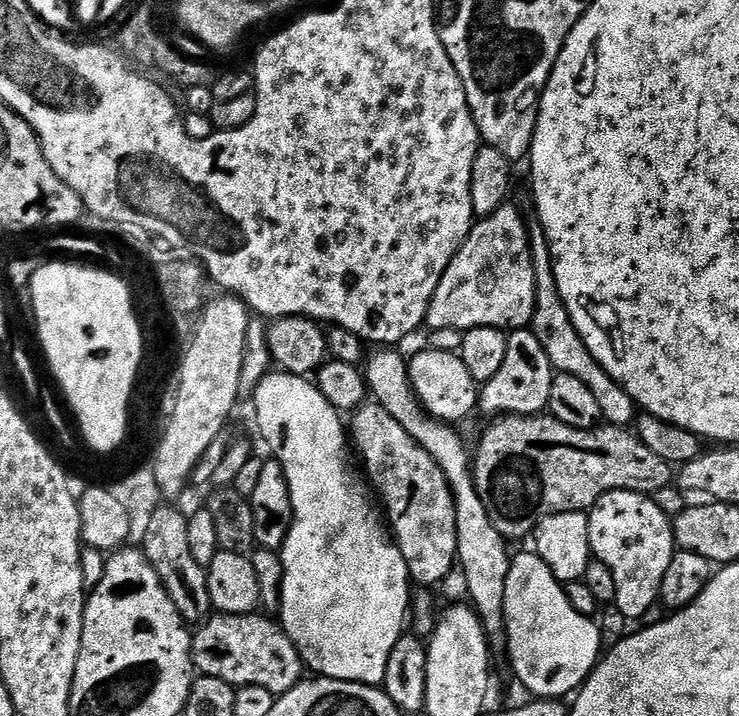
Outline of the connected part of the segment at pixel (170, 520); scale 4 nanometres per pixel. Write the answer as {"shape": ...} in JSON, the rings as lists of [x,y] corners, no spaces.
{"shape":[[[156,508],[149,514],[148,525],[144,528],[142,551],[150,562],[150,566],[154,566],[154,570],[166,590],[166,594],[170,594],[170,602],[174,602],[174,606],[184,623],[189,626],[199,626],[213,615],[214,609],[210,602],[208,573],[205,568],[198,566],[198,562],[194,562],[194,554],[190,550],[189,536],[186,535],[187,529],[188,516],[185,513],[180,513],[176,508]]]}

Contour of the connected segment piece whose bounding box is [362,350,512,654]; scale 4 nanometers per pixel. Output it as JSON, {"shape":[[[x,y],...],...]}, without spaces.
{"shape":[[[376,350],[362,368],[362,375],[371,399],[380,405],[430,458],[442,470],[448,479],[448,485],[454,498],[454,522],[458,530],[458,572],[464,575],[464,588],[468,591],[467,599],[474,609],[480,624],[484,628],[484,635],[493,653],[500,654],[508,651],[508,627],[504,617],[504,603],[506,602],[506,578],[510,574],[512,556],[508,552],[506,539],[494,528],[490,517],[479,498],[473,476],[473,457],[470,448],[464,445],[464,440],[455,432],[451,423],[438,420],[431,416],[416,397],[412,388],[412,379],[408,376],[408,360],[400,357],[396,350]]]}

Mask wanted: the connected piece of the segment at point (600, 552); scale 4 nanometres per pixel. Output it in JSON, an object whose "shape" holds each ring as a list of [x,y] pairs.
{"shape":[[[608,492],[598,498],[588,512],[588,537],[593,557],[601,560],[610,574],[614,574],[614,608],[626,619],[636,620],[646,615],[652,607],[657,607],[662,578],[666,578],[666,566],[670,566],[670,558],[677,547],[676,541],[672,539],[672,520],[655,505],[653,497],[638,492]]]}

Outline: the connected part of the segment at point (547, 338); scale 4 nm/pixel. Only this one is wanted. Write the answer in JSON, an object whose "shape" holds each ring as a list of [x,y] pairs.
{"shape":[[[539,226],[529,227],[528,241],[532,247],[534,282],[536,283],[536,305],[530,331],[534,334],[534,338],[538,338],[538,342],[542,342],[542,350],[546,350],[552,367],[557,373],[565,372],[580,379],[594,393],[603,423],[627,429],[637,419],[636,403],[632,401],[630,394],[626,394],[626,390],[622,390],[622,386],[618,382],[614,382],[614,378],[610,378],[610,374],[606,374],[606,370],[602,370],[602,366],[594,358],[594,354],[590,354],[586,342],[582,342],[582,338],[562,302],[562,294],[558,294],[558,282],[554,278],[552,255],[548,249],[548,239],[544,229]]]}

